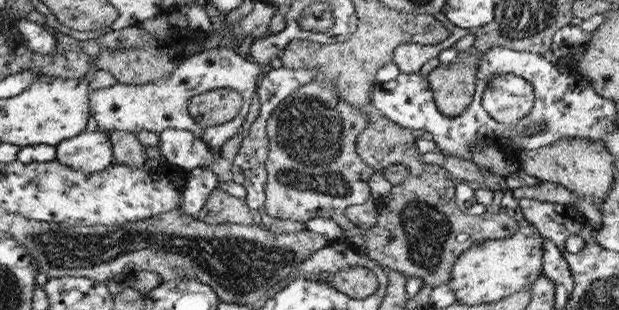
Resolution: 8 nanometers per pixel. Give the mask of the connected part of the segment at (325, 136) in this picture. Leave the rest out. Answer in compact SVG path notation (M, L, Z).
M314 79L295 89L276 106L269 118L266 129L269 154L265 163L267 184L264 211L266 215L276 220L292 219L306 223L316 217L330 217L343 229L349 239L362 234L363 228L359 228L345 216L345 209L351 205L360 205L371 198L368 181L375 172L381 172L393 186L402 183L409 176L404 164L391 165L382 171L374 171L357 153L357 137L365 132L370 117L364 110L343 100L329 81Z

